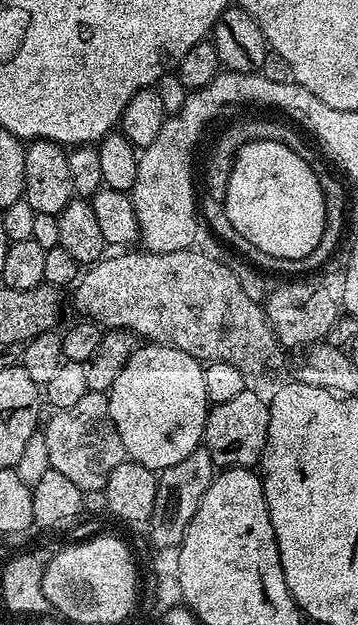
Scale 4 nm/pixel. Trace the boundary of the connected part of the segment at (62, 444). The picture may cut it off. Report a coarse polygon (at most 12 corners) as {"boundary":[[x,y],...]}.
{"boundary":[[106,396],[46,418],[51,468],[106,490],[125,459]]}

